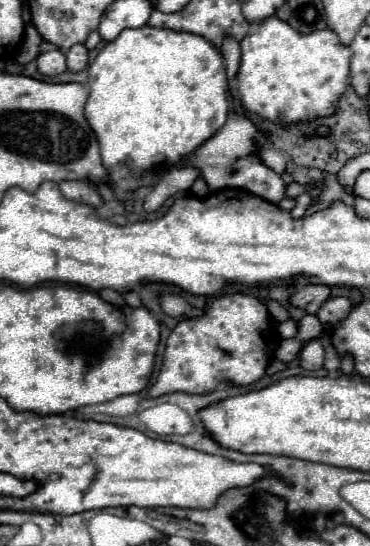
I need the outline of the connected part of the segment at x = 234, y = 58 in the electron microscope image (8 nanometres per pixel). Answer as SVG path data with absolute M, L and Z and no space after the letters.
M227 36L227 38L223 40L221 54L223 54L225 64L227 64L227 78L229 78L229 82L233 84L233 78L237 76L239 62L241 62L241 50L239 50L239 42L237 42L237 40L233 40L231 36Z

